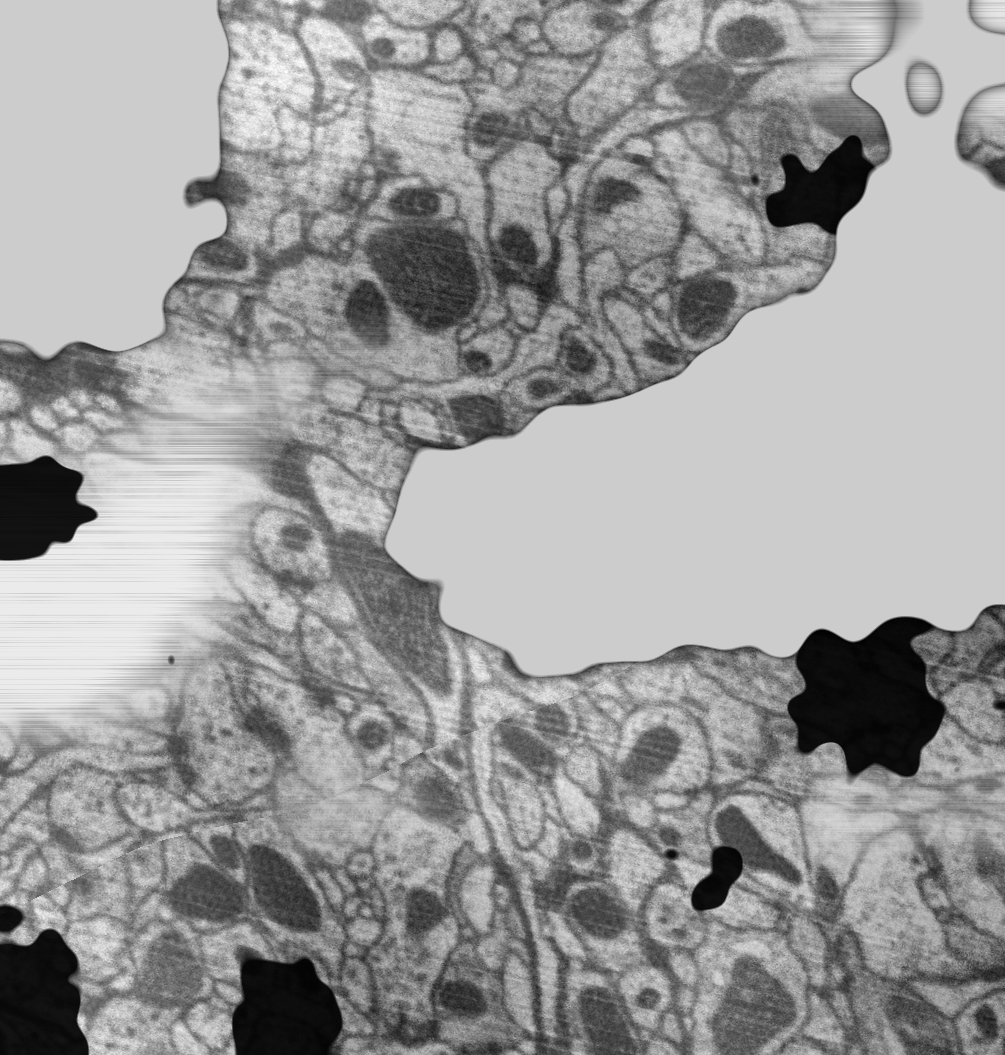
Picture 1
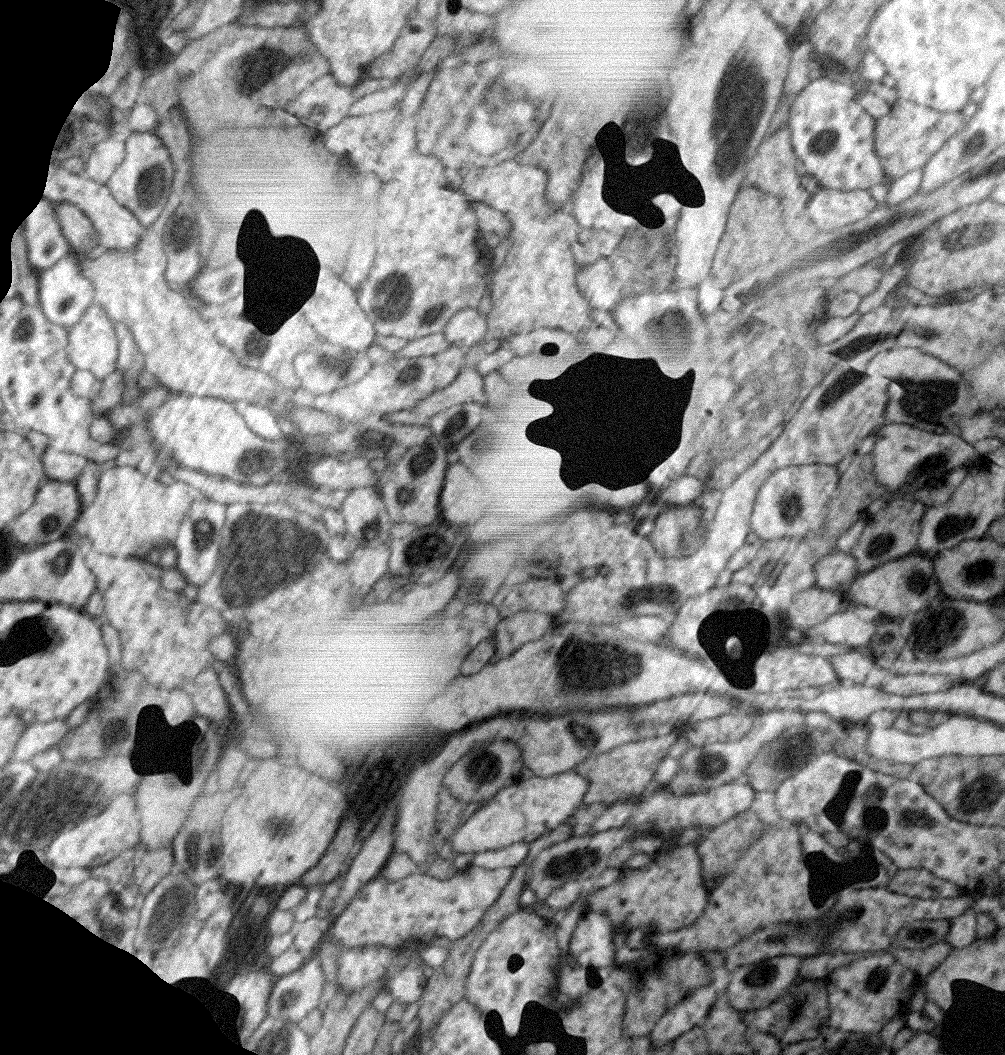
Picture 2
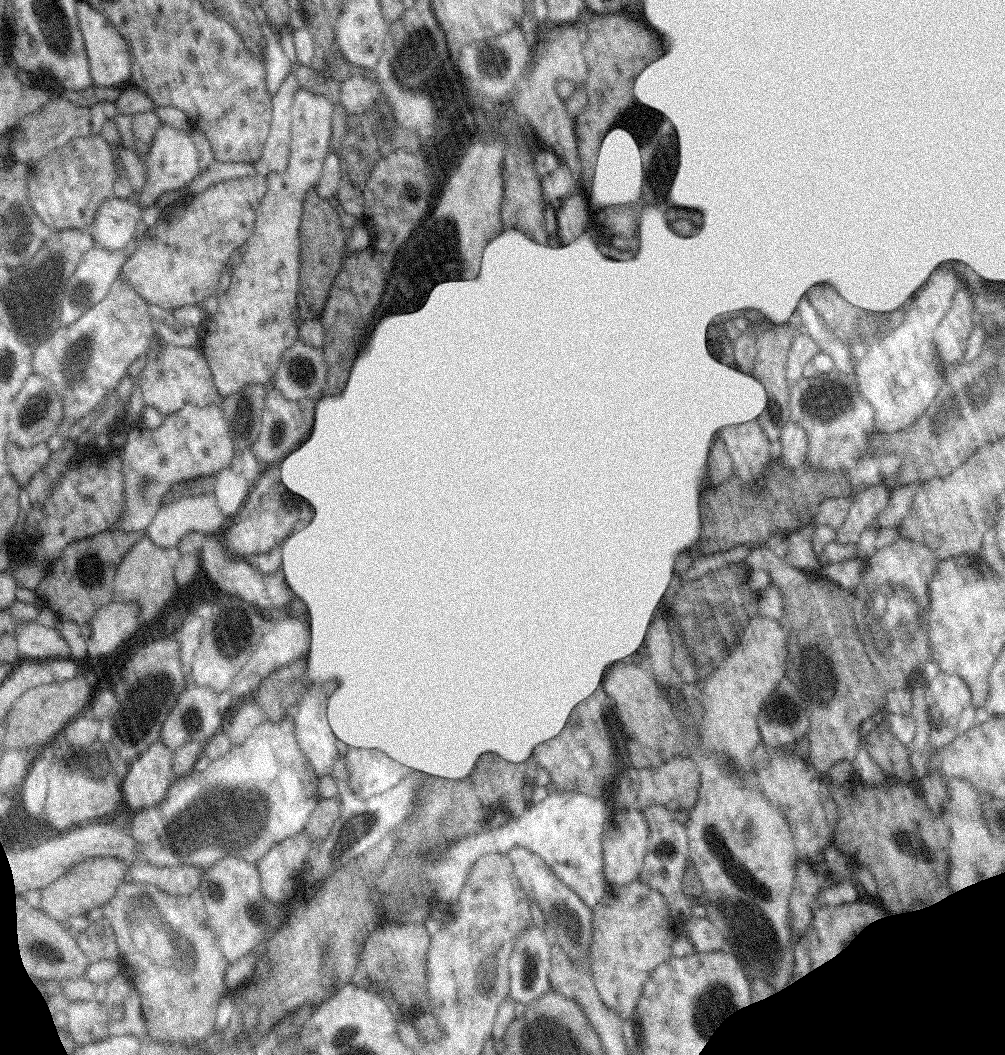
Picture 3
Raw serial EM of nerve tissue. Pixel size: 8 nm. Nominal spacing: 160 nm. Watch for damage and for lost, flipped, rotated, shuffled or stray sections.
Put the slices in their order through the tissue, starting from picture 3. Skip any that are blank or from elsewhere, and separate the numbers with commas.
3, 1, 2

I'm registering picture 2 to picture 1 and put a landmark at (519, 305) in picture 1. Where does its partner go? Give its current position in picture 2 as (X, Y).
(335, 479)

